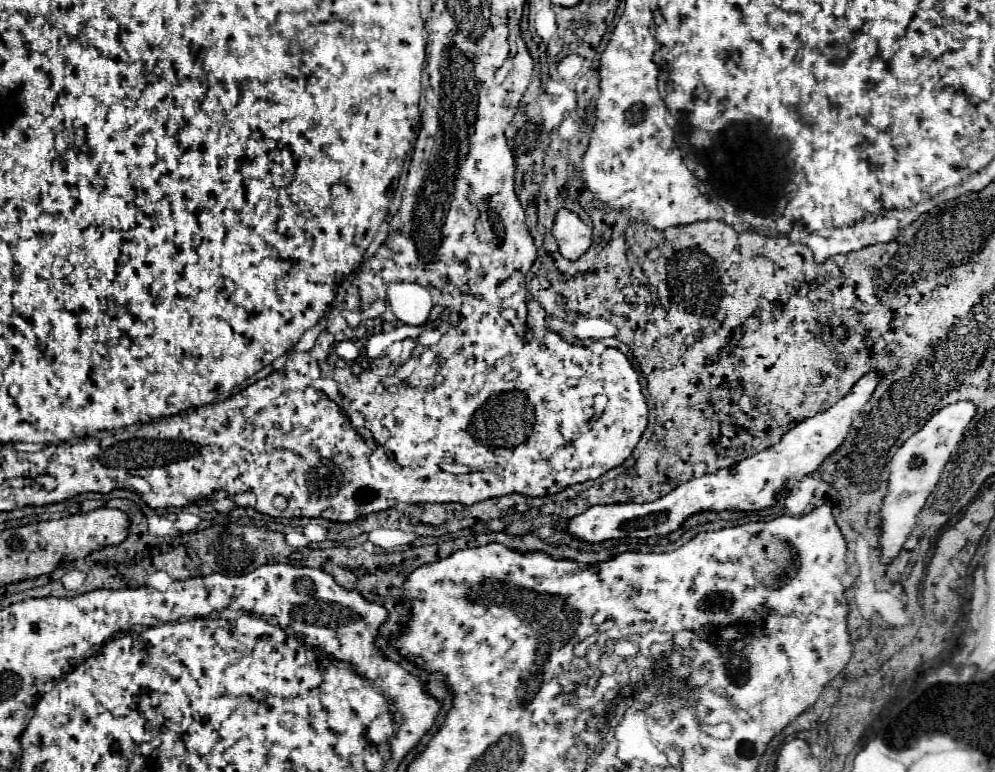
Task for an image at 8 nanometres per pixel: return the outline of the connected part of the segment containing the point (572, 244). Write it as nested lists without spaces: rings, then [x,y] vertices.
[[[559,210],[553,226],[553,238],[557,240],[563,258],[577,260],[591,246],[591,226],[585,224],[575,212]]]

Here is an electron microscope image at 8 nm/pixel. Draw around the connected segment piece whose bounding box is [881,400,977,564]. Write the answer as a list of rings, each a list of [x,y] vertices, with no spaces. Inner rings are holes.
[[[969,400],[949,404],[949,406],[941,408],[939,412],[935,412],[927,420],[927,424],[919,432],[909,436],[903,442],[903,446],[895,452],[895,456],[891,460],[891,466],[889,466],[889,472],[891,472],[889,474],[889,494],[885,496],[885,502],[883,502],[883,508],[881,508],[881,518],[883,518],[883,524],[881,524],[883,556],[881,556],[881,560],[885,564],[891,562],[899,554],[903,542],[911,534],[919,510],[925,506],[927,496],[935,488],[943,466],[947,464],[947,460],[955,452],[957,444],[961,442],[969,422],[975,416],[975,412],[977,412],[977,408]]]

